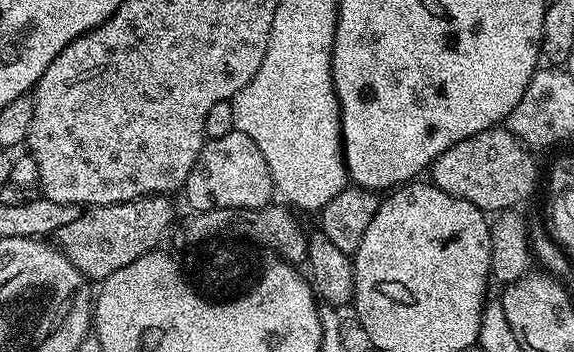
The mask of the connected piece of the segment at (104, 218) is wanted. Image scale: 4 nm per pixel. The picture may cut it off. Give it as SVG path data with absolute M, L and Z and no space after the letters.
M162 194L86 207L75 222L67 222L67 226L58 229L55 243L75 270L82 272L90 281L100 282L160 245L157 243L164 238L169 223L170 228L174 223L173 204L169 200L172 199Z

